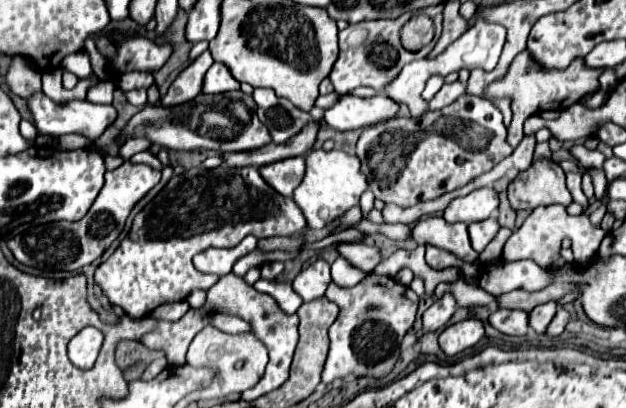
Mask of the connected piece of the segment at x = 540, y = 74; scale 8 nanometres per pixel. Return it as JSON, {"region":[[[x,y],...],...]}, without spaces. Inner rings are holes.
{"region":[[[523,50],[509,64],[505,76],[491,82],[487,86],[487,90],[483,90],[483,98],[485,100],[497,100],[497,98],[509,98],[511,100],[513,118],[511,118],[511,124],[507,126],[507,144],[511,148],[515,148],[523,138],[523,122],[529,116],[539,114],[543,110],[563,110],[563,108],[579,102],[587,94],[597,92],[599,90],[599,76],[603,72],[605,72],[605,68],[589,68],[589,66],[585,66],[583,58],[575,58],[563,70],[557,70],[557,68],[545,70],[533,60],[529,50]]]}

